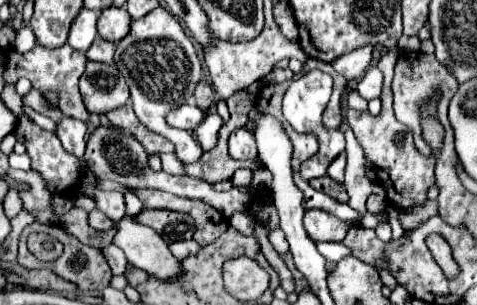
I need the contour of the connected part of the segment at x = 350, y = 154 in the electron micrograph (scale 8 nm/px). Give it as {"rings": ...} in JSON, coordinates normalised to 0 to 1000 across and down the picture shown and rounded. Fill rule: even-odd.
{"rings":[[[723,423],[723,456],[727,456],[727,548],[723,548],[723,626],[732,639],[732,672],[748,692],[765,692],[765,659],[778,633],[809,646],[807,616],[792,600],[778,600],[769,587],[769,521],[761,508],[757,475],[748,469],[744,443],[736,423]]]}

